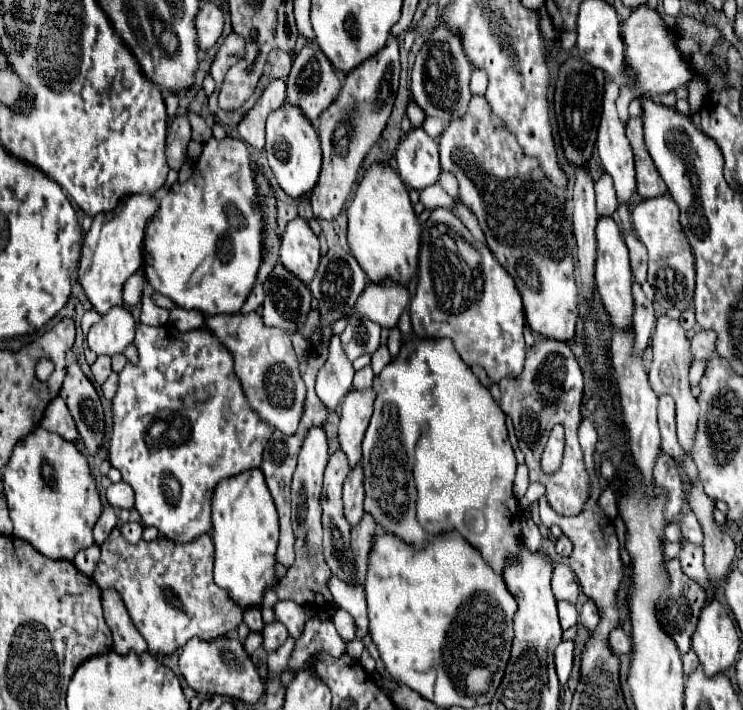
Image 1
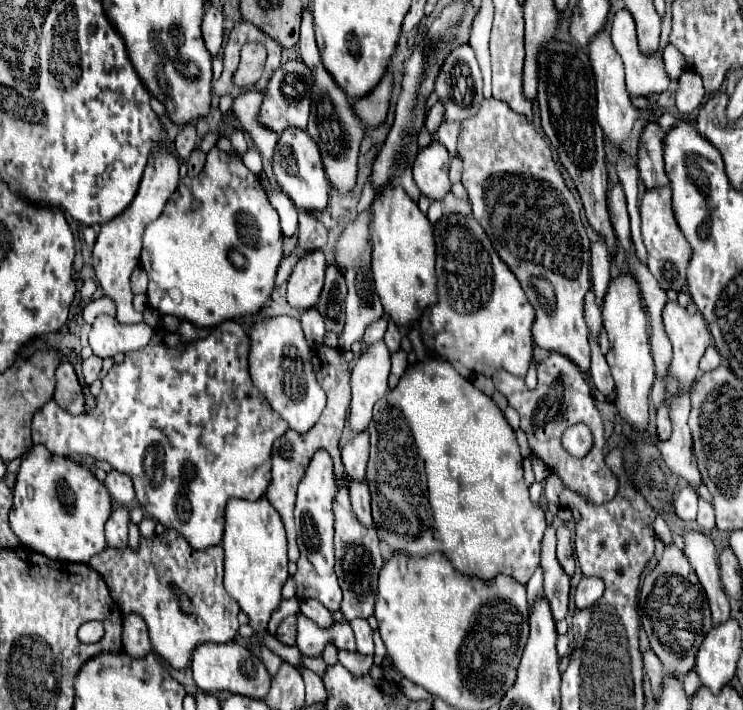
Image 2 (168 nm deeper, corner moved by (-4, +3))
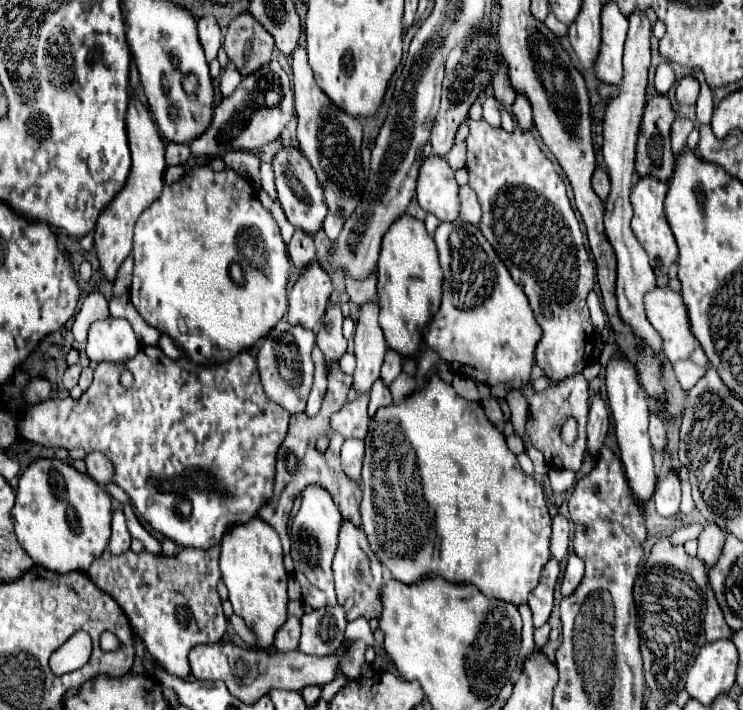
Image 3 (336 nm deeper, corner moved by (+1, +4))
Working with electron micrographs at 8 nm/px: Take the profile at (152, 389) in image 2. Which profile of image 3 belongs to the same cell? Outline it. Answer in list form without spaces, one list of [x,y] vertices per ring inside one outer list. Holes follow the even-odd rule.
[[[142,345],[138,349],[138,353],[122,363],[100,363],[94,371],[94,381],[92,385],[82,393],[80,399],[50,399],[50,401],[42,401],[38,405],[30,405],[24,413],[24,417],[20,419],[20,433],[26,441],[34,441],[42,447],[48,449],[84,449],[86,453],[98,451],[102,455],[106,455],[116,469],[116,485],[122,487],[128,497],[132,499],[132,505],[138,509],[138,513],[164,537],[172,539],[176,545],[180,547],[196,547],[196,549],[210,549],[214,545],[218,545],[222,541],[222,535],[226,533],[226,529],[234,523],[246,523],[248,519],[252,519],[262,501],[266,501],[272,495],[272,485],[274,485],[274,465],[276,465],[276,453],[278,453],[278,445],[282,443],[282,437],[286,435],[288,429],[288,419],[290,413],[286,413],[286,409],[282,409],[280,405],[272,403],[266,393],[262,391],[260,379],[258,379],[258,367],[256,367],[256,359],[248,353],[248,351],[240,351],[236,357],[224,361],[224,363],[194,363],[192,359],[170,359],[162,353],[162,349],[152,347],[152,345]],[[122,373],[132,373],[134,381],[130,387],[124,387],[120,377]]]

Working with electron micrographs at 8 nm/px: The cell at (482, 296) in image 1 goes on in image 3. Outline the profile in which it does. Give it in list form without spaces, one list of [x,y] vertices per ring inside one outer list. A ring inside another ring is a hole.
[[[452,221],[452,223],[440,223],[438,229],[436,229],[436,235],[434,235],[434,241],[436,241],[436,247],[438,247],[438,253],[440,253],[440,267],[444,271],[444,283],[442,283],[442,303],[440,303],[440,309],[438,313],[434,315],[434,319],[424,327],[424,343],[428,349],[436,351],[446,363],[450,363],[452,371],[460,373],[460,375],[466,375],[466,377],[472,377],[472,379],[478,379],[490,387],[498,385],[498,383],[510,383],[514,381],[516,385],[522,385],[526,381],[530,381],[530,369],[532,369],[532,363],[534,363],[534,349],[536,349],[536,343],[538,343],[538,337],[542,337],[542,329],[540,325],[534,321],[534,313],[526,301],[526,295],[522,291],[522,287],[518,283],[514,283],[514,279],[510,277],[510,271],[502,265],[502,261],[496,257],[494,249],[490,247],[490,243],[482,237],[480,229],[476,225],[470,225],[470,223],[462,223],[462,221]]]

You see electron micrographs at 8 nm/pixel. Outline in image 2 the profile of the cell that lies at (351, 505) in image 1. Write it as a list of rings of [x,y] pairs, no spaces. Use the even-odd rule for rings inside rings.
[[[367,430],[349,436],[349,440],[341,446],[341,460],[351,480],[365,478],[367,458],[369,458],[369,432]]]

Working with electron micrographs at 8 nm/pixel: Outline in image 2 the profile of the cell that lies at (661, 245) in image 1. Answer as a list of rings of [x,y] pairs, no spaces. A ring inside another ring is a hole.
[[[663,186],[663,188],[647,190],[641,198],[639,212],[641,212],[641,236],[643,236],[643,244],[647,248],[649,272],[655,276],[655,280],[659,282],[661,288],[665,288],[665,290],[673,288],[679,292],[687,284],[685,270],[691,260],[691,248],[675,222],[675,216],[671,210],[671,188]]]

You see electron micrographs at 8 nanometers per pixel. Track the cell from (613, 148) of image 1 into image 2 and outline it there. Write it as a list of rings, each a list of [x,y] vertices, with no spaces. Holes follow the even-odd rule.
[[[603,28],[603,32],[599,32],[597,38],[589,42],[587,54],[591,58],[591,68],[593,68],[595,86],[597,86],[597,120],[601,124],[607,140],[615,148],[623,148],[623,142],[629,136],[629,132],[631,132],[633,124],[637,122],[637,118],[641,116],[641,112],[629,100],[629,94],[625,90],[625,78],[623,78],[623,62],[609,38],[607,28]]]

